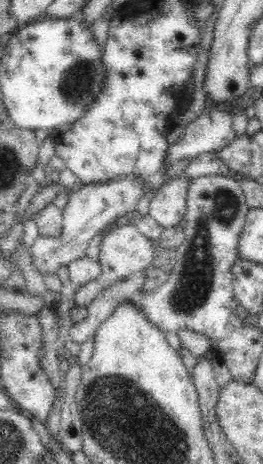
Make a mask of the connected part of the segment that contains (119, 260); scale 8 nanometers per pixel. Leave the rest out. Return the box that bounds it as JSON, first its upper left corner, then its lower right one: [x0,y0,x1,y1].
[74,225,155,306]

